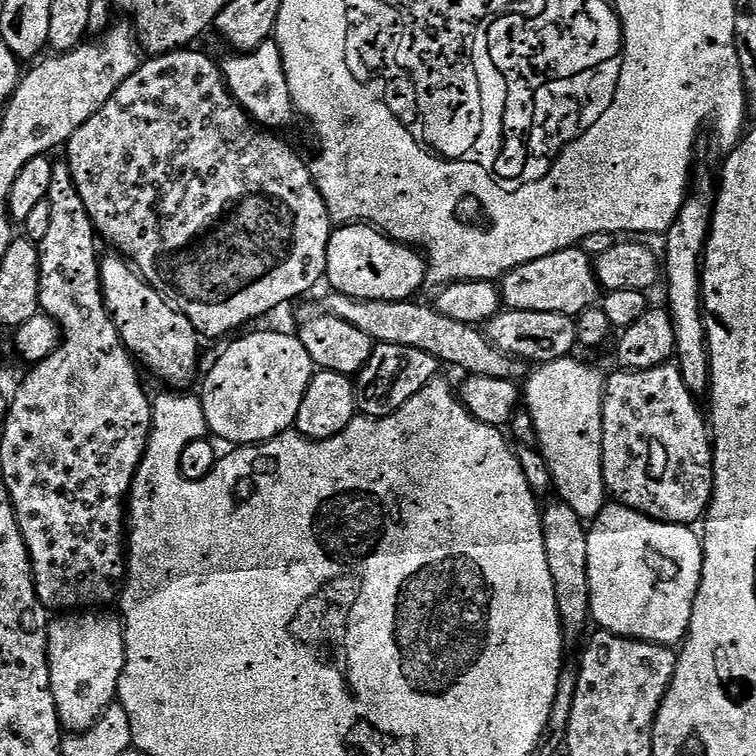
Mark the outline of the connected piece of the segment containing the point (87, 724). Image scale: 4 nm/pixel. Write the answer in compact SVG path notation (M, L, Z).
M80 610L75 614L60 614L48 625L48 665L52 697L60 723L69 733L87 732L101 716L113 707L120 690L120 676L128 661L128 645L124 642L124 622L119 615L111 616L108 610Z

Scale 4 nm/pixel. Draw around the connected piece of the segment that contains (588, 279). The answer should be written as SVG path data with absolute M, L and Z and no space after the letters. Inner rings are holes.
M580 246L563 248L561 252L518 266L502 280L502 298L509 309L553 312L576 318L593 307L601 296L602 287L596 277L593 257Z

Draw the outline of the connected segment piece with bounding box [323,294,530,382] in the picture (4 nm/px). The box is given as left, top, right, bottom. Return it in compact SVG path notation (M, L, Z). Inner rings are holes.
M331 294L324 300L323 311L329 316L337 316L358 330L362 330L377 345L406 346L426 350L426 354L434 354L436 360L443 365L453 364L461 368L464 374L489 376L499 380L523 381L529 375L530 368L525 361L508 356L500 348L496 348L487 335L479 327L466 322L455 321L454 318L442 314L435 306L427 308L424 304L414 304L406 300L355 300L352 296Z

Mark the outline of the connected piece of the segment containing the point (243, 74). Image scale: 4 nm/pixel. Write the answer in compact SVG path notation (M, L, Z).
M269 42L255 48L247 54L229 55L228 61L223 61L222 71L224 81L231 89L233 96L244 105L248 114L256 122L270 130L284 130L294 116L292 91L288 85L288 75L284 69L284 60L280 57L280 45Z

